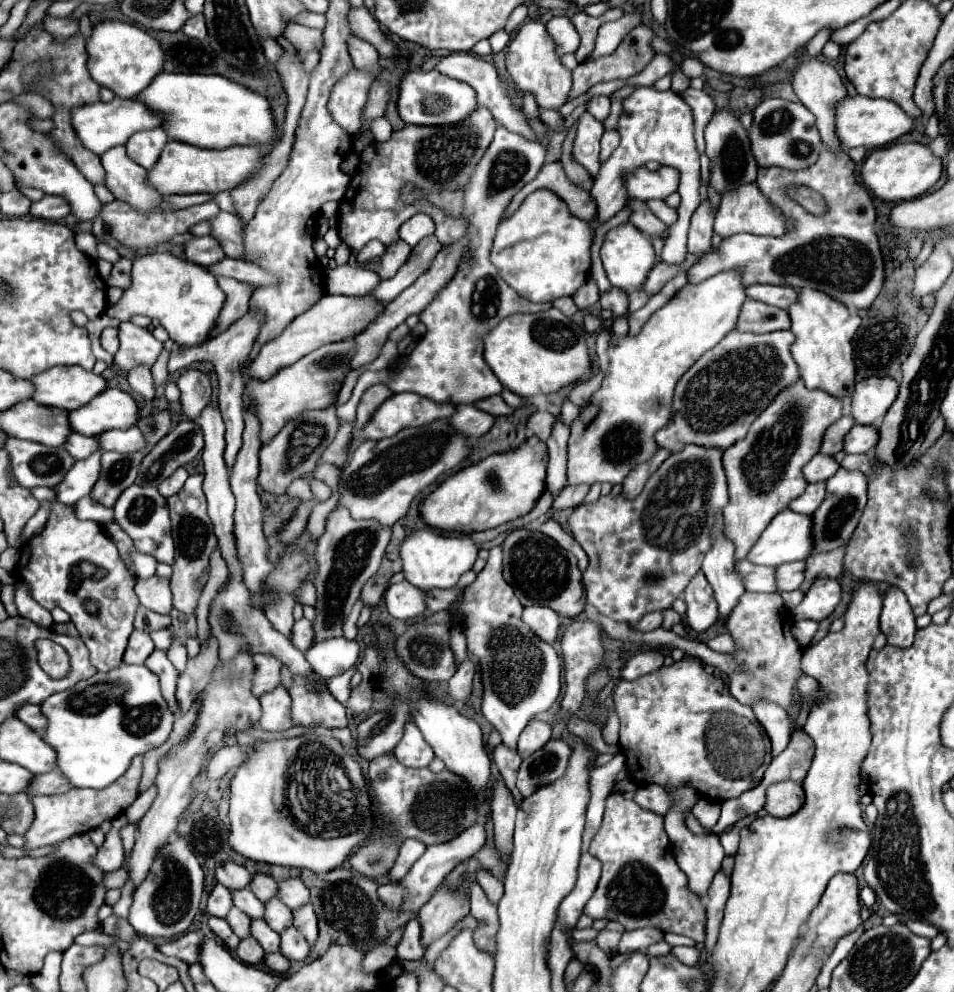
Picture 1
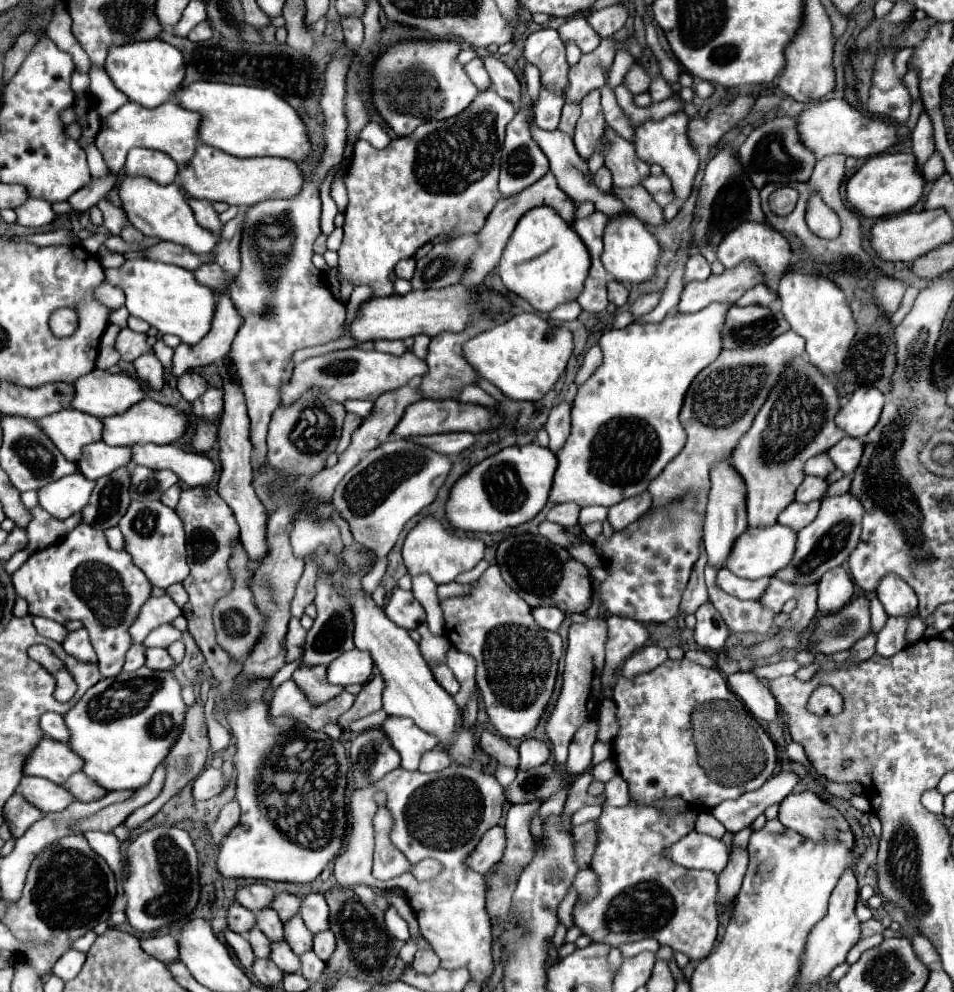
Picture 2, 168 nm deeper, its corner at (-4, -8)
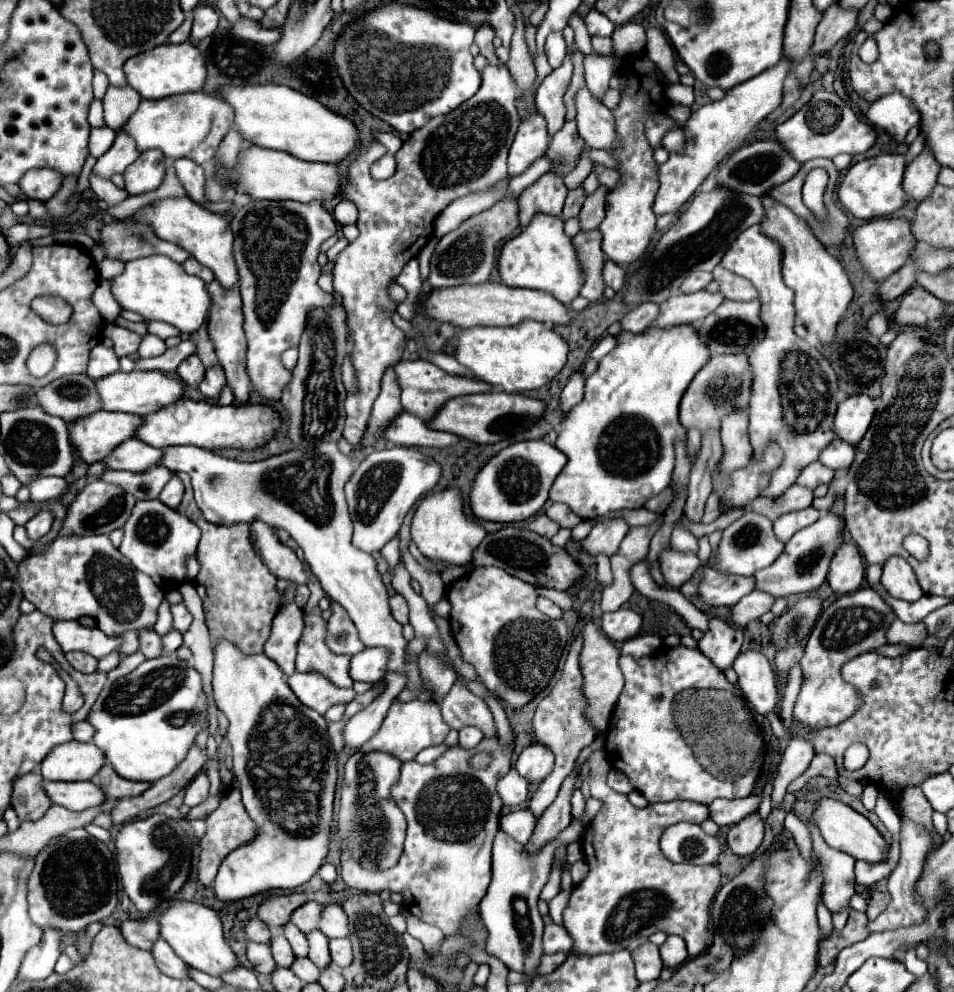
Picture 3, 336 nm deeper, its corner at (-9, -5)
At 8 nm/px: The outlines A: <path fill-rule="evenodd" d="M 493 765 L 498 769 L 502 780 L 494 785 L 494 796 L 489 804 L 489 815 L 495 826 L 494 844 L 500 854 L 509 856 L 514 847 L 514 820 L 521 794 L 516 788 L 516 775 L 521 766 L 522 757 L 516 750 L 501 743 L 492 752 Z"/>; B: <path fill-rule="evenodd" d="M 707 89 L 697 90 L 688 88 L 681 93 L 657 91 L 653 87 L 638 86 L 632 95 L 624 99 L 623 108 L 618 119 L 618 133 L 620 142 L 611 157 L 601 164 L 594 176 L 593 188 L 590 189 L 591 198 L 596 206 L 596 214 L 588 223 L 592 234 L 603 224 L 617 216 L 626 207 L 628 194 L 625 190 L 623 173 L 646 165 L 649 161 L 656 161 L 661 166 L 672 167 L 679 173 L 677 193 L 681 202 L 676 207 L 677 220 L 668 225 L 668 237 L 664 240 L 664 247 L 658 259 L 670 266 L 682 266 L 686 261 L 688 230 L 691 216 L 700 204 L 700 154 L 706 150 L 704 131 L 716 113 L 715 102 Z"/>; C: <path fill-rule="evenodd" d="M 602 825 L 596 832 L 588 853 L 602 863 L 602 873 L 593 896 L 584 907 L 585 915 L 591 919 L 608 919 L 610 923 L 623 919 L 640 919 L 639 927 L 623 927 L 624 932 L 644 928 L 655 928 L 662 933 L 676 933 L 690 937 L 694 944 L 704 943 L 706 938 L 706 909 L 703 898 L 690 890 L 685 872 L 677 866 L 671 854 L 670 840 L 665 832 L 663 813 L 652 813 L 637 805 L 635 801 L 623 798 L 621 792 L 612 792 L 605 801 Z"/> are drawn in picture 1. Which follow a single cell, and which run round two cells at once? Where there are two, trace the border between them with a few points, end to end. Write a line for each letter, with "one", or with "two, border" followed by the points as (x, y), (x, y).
A: two, border (502, 779), (511, 797), (517, 804)
B: two, border (678, 93), (691, 110), (693, 137), (696, 151), (699, 154)
C: one

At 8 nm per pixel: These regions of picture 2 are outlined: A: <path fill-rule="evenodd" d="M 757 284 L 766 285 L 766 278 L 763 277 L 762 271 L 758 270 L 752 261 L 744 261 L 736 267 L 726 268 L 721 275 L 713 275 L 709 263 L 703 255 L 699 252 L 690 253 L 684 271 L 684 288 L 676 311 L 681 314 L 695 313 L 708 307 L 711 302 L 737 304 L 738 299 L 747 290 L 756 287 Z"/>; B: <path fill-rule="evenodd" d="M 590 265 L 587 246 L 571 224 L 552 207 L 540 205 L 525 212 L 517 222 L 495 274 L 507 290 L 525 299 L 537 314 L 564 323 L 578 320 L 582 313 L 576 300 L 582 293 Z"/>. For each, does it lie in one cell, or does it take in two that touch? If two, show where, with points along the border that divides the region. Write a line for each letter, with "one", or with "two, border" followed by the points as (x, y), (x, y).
A: two, border (711, 274), (702, 280), (689, 281), (684, 284)
B: two, border (575, 301), (571, 300), (557, 304), (546, 316)

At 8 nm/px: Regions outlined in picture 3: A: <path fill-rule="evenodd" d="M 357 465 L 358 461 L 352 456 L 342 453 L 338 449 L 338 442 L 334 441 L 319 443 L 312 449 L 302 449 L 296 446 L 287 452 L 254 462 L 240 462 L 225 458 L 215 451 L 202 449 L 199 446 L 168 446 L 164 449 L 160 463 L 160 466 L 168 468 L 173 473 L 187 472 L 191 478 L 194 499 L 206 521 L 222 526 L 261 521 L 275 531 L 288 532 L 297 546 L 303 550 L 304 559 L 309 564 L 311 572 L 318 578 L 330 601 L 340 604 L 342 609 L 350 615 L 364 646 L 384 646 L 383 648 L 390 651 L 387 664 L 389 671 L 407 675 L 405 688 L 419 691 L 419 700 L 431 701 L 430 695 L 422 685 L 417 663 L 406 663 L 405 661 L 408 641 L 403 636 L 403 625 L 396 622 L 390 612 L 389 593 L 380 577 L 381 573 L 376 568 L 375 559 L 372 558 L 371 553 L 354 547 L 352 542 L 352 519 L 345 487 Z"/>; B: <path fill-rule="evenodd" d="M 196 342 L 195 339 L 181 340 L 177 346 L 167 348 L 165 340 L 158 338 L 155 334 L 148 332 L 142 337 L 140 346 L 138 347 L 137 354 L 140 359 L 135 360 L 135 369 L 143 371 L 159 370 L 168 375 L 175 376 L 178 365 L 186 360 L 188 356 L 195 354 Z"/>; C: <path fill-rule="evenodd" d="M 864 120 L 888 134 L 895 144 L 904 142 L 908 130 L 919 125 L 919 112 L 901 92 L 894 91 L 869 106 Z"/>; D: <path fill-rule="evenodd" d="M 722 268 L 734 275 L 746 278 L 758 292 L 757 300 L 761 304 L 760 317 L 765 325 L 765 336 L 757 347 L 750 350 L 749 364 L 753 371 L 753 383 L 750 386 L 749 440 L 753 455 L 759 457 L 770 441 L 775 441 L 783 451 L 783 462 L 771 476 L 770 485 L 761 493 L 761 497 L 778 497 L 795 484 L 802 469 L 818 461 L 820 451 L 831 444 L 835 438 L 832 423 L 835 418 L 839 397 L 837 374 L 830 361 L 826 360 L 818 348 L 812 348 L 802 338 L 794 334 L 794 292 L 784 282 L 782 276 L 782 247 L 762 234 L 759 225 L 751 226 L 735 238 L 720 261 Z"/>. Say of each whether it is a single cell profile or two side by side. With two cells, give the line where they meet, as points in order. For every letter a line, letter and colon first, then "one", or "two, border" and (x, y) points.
A: one
B: two, border (167, 348), (160, 355), (140, 359)
C: one
D: one

